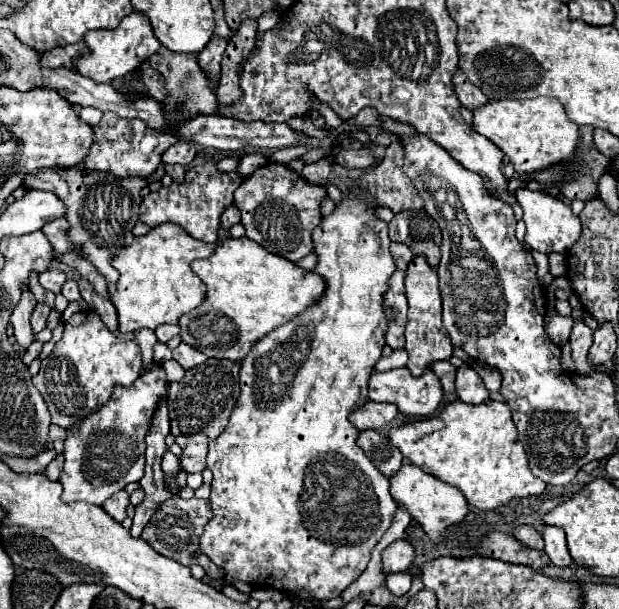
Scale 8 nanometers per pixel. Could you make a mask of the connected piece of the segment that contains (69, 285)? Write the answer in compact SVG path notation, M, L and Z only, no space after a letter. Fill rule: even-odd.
M69 279L69 281L63 285L61 295L63 295L67 301L77 301L77 299L81 299L79 289L77 289L77 281L75 281L75 279Z

